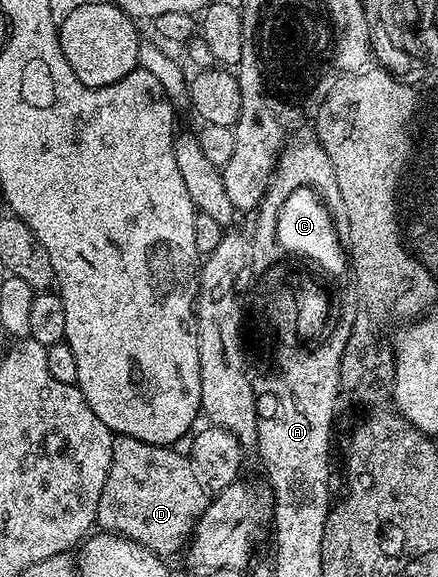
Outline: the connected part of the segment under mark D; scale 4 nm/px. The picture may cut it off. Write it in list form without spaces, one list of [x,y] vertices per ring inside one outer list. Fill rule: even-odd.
[[[115,435],[114,445],[112,446],[112,462],[110,463],[110,469],[108,470],[108,478],[104,482],[104,490],[100,494],[100,502],[98,503],[98,519],[96,521],[96,524],[99,529],[102,529],[103,531],[113,532],[115,535],[122,535],[129,540],[134,540],[138,544],[144,545],[148,551],[155,552],[156,555],[163,558],[170,558],[170,555],[176,553],[179,549],[180,549],[179,550],[180,552],[189,543],[189,540],[193,532],[190,529],[188,529],[188,522],[190,522],[192,518],[196,518],[196,514],[194,514],[194,512],[198,512],[198,510],[201,510],[201,512],[204,513],[210,501],[210,496],[209,496],[208,491],[202,486],[202,484],[200,484],[200,481],[198,481],[196,474],[194,474],[194,468],[192,466],[192,462],[190,461],[189,457],[183,451],[182,453],[174,452],[174,451],[178,451],[178,450],[175,450],[173,447],[170,447],[170,446],[163,446],[160,444],[149,444],[148,442],[144,442],[143,440],[137,440],[136,438],[132,438],[131,436]]]

